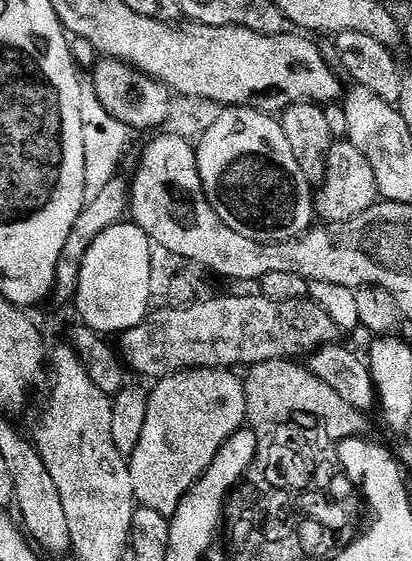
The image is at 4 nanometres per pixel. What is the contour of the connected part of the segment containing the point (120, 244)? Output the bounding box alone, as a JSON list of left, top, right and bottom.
[73,221,153,337]

